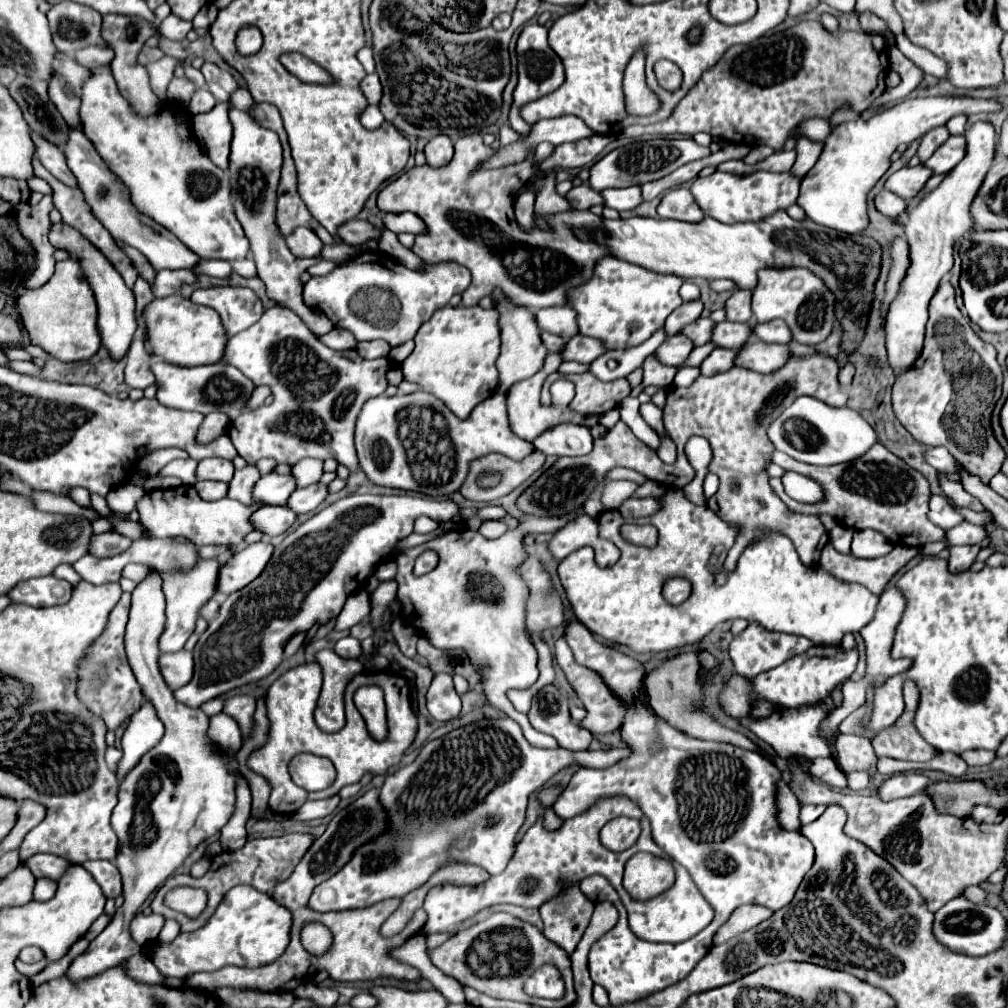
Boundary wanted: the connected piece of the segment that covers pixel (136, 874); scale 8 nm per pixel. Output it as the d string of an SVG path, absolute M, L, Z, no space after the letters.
M150 571L132 593L130 621L126 627L126 653L130 667L142 685L142 693L156 707L166 733L160 745L150 749L120 783L118 803L112 811L112 829L118 835L114 865L122 877L124 903L116 909L110 925L68 967L68 977L72 981L88 979L120 965L132 955L138 955L142 947L130 937L130 923L138 915L142 903L204 839L220 833L236 805L236 779L240 775L236 757L216 749L208 737L208 715L202 709L178 703L160 675L158 637L164 629L166 607L160 583L156 571Z

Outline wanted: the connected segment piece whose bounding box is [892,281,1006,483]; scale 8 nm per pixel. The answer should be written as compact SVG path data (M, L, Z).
M942 281L936 295L928 307L930 319L926 325L926 341L920 357L914 365L896 379L892 389L892 405L894 413L900 423L914 435L914 439L922 441L924 445L944 445L950 455L966 467L972 475L978 475L984 483L1000 471L1006 453L1002 445L996 441L992 431L992 411L1002 395L1002 369L996 361L996 349L990 343L984 343L972 329L970 319L964 317L954 301L954 289L950 283Z

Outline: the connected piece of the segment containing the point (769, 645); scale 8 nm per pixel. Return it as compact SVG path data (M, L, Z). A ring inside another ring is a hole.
M750 623L740 635L734 637L734 641L730 643L730 657L734 661L736 673L748 679L754 679L756 675L770 671L774 667L778 667L780 663L806 653L814 643L806 637L798 637L798 635L786 635L786 633L776 633L776 631L768 631L764 627L760 627L760 623Z

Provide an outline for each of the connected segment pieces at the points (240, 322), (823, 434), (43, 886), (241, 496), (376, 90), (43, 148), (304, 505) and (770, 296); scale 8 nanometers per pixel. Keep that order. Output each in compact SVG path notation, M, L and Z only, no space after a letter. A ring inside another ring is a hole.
M208 287L196 289L190 297L198 305L212 307L220 313L228 337L254 325L262 315L262 303L246 287Z
M798 397L768 427L768 439L772 441L774 449L784 451L796 461L810 465L836 465L864 455L876 443L876 433L860 417L860 413L856 413L850 407L830 407L812 397ZM786 419L788 419L788 435L786 435Z
M38 879L36 887L34 887L34 901L48 901L52 899L56 893L56 881L48 881L48 879Z
M246 465L234 473L234 479L230 481L230 499L238 499L246 505L252 503L252 487L256 485L256 479L260 479L260 471L256 465Z
M368 75L362 79L360 83L360 89L364 91L364 97L368 99L368 103L372 105L378 105L380 97L382 97L382 85L378 81L378 75Z
M30 133L30 135L32 135L34 147L36 147L36 155L40 157L42 165L44 165L56 179L60 179L64 185L76 187L76 177L72 175L72 171L70 171L68 165L66 165L64 151L62 151L60 147L56 147L54 143L48 143L44 137L40 137L40 135L36 135L36 133Z
M318 481L318 483L312 483L308 487L296 489L292 493L292 497L288 499L288 507L292 511L296 511L298 515L308 513L308 511L314 511L326 497L328 497L328 487Z
M762 269L758 273L758 285L752 291L752 311L756 323L768 323L772 319L784 319L792 329L794 341L802 345L816 345L824 341L834 325L834 295L824 287L808 269Z

